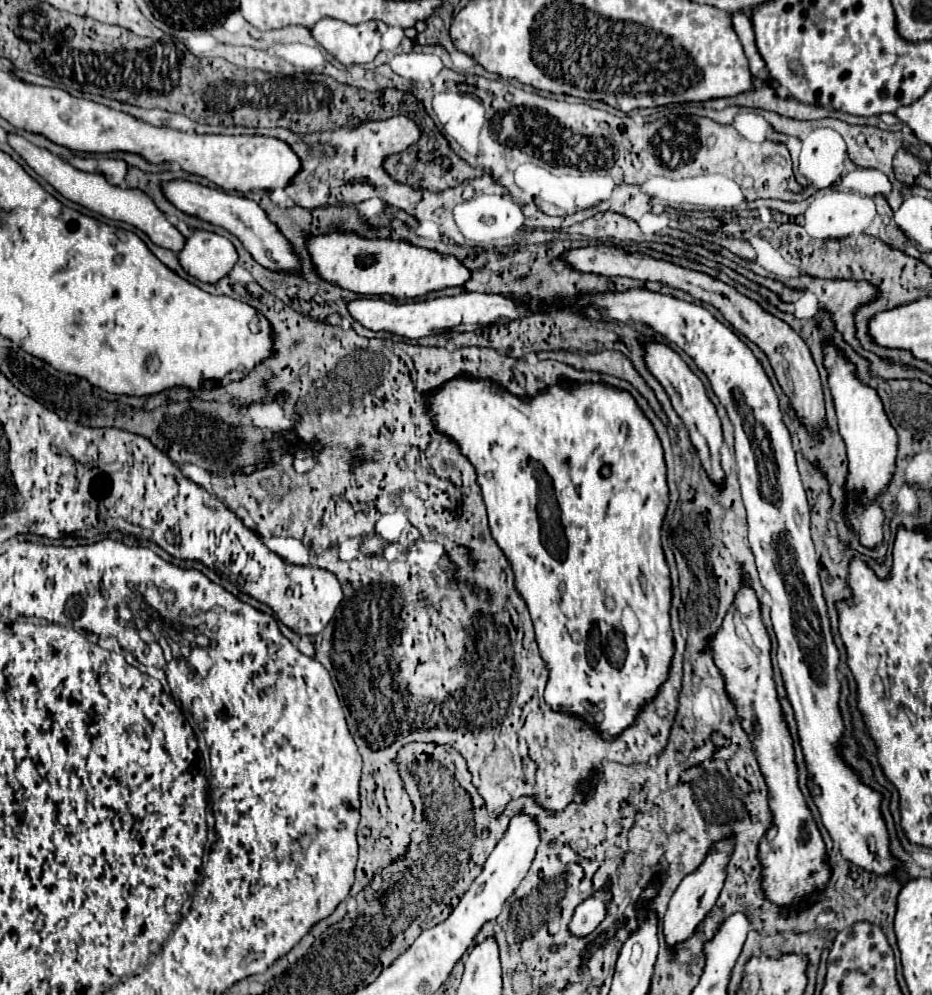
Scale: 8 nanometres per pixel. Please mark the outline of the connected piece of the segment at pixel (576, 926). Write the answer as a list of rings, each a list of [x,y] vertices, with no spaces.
[[[606,881],[598,891],[594,891],[590,897],[586,897],[574,911],[572,921],[568,925],[570,933],[574,937],[584,937],[596,931],[596,927],[602,923],[602,919],[606,917],[608,905],[612,901],[612,891],[610,891],[612,883]]]

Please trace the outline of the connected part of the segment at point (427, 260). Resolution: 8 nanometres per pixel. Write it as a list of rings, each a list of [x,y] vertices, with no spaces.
[[[330,233],[322,237],[310,237],[308,251],[322,279],[360,295],[392,295],[396,299],[414,299],[444,287],[464,285],[470,277],[470,271],[456,257],[414,247],[406,241],[360,239],[356,235]]]

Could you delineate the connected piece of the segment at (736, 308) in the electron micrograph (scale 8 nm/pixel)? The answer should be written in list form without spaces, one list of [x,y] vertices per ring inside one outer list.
[[[592,245],[586,249],[566,251],[564,261],[582,273],[598,273],[598,275],[606,275],[606,277],[622,275],[622,277],[642,279],[642,281],[660,281],[660,283],[666,283],[670,287],[690,293],[694,299],[714,305],[738,333],[746,335],[752,343],[756,343],[766,353],[782,391],[788,395],[790,405],[796,411],[796,417],[800,419],[800,423],[806,427],[806,431],[810,435],[818,437],[826,429],[826,409],[824,409],[822,385],[820,385],[818,369],[812,361],[812,355],[810,355],[806,343],[784,321],[762,311],[762,307],[758,303],[740,295],[730,285],[726,285],[718,279],[712,279],[704,273],[698,273],[698,271],[690,271],[690,269],[684,269],[684,267],[678,267],[678,265],[672,265],[666,261],[658,261],[658,259],[652,259],[642,253],[626,253],[620,247],[608,247],[608,245]]]

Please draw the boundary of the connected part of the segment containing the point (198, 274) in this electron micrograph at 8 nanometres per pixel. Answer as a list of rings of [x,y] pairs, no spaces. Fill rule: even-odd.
[[[194,229],[178,253],[182,269],[202,283],[220,281],[234,267],[236,259],[238,253],[226,237],[204,229]]]

